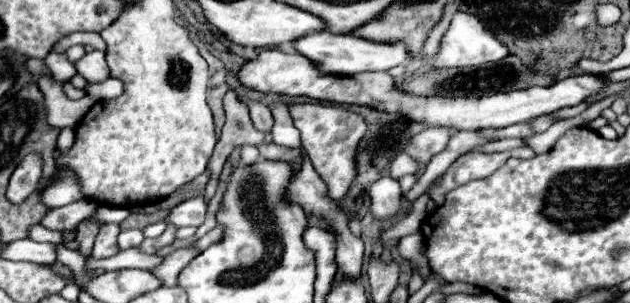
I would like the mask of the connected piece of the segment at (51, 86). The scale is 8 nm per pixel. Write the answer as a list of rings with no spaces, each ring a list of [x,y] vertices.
[[[42,75],[38,79],[38,87],[44,95],[46,121],[56,129],[76,127],[86,115],[86,111],[94,105],[92,97],[88,95],[84,95],[80,101],[70,101],[62,91],[62,83],[56,83],[50,75]]]

